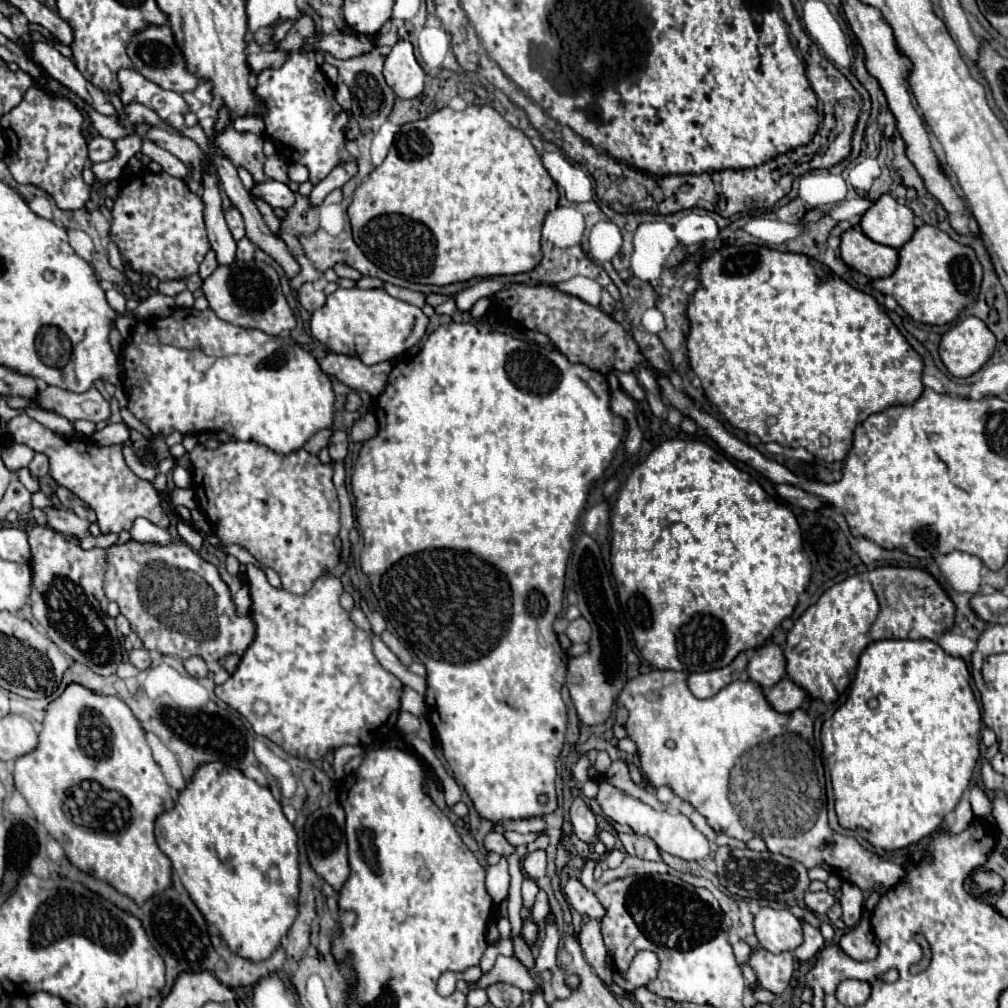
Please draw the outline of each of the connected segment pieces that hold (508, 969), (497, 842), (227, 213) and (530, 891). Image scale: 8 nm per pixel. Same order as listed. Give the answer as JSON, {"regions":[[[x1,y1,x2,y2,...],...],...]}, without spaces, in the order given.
{"regions":[[[498,956,494,968,490,972,484,972,478,982,468,982,468,988,470,990,488,988,490,984,496,984,496,982,508,982,518,986,520,990,530,990,530,992,534,992,540,986,538,980,528,974,526,966,518,962,518,958]],[[490,832,490,834,484,838,484,848,486,848,486,850,492,850,492,852,496,852,496,854,500,854,500,856,510,856,510,854,514,852,514,846,510,846,510,844,506,842,506,838,504,838,502,834,498,834,498,832]],[[232,206,232,208,224,210,224,218,226,218,226,224,228,224,234,240,240,242,244,238,244,220,242,220,242,214]],[[526,876,526,878,524,878,524,882,522,882,522,898,524,898,524,906,522,906,522,918,526,918,526,916,528,916,528,910,530,910,530,906,534,904,536,892,538,892,536,882,534,882,530,876]]]}

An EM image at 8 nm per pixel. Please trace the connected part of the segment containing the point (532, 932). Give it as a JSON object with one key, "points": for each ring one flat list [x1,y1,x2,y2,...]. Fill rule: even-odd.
{"points":[[528,922,528,924,524,924,524,928,522,928,522,938,526,940,526,944,534,944,534,942,538,942,538,938,540,938,540,928,536,926,536,924,532,924,532,922]]}

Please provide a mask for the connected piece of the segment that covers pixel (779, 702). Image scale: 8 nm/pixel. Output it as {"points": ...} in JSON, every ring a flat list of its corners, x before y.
{"points":[[782,678,776,686,770,688,770,692,766,694,768,704,780,712,780,714,790,714,794,710,798,710,802,706,806,698,806,692,802,688,798,688,794,682,790,682,788,678]]}

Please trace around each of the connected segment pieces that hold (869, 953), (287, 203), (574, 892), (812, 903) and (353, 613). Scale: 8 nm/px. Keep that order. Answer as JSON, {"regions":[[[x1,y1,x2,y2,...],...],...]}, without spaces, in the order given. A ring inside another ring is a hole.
{"regions":[[[865,910,859,923,842,936,840,948,854,960,874,960,878,956,878,946,866,936,870,930,868,925,871,925,870,912]],[[266,180,264,184,254,186,252,194,266,200,272,208,284,208,284,210,294,206,294,200,296,200,296,194,286,184,276,180]],[[570,878,566,888,566,898,568,898,568,904,582,916,582,918,596,918,598,922,604,918,604,906,598,902,598,898,588,892,580,880,574,880]],[[806,892,804,902,812,912,826,914,836,904,836,898,830,892]],[[352,608,348,614,350,614,350,620,352,620,358,628,362,628,362,630,366,630,366,632,372,632,372,630,370,630,370,624,368,624,368,618,364,616,364,612,362,612,360,608]]]}

